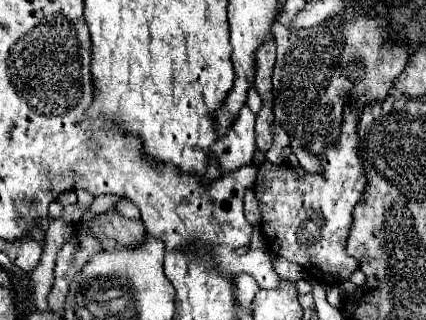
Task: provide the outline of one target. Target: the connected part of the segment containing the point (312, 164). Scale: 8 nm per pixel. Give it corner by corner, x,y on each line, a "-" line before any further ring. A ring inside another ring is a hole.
296,141
290,143
290,147
294,149
294,153
296,153
296,157
298,157
298,161
300,161
300,165
302,165
304,171
308,171
308,173
318,173
318,171
322,171
322,163
320,163
316,157
312,157
308,151
300,149
300,145
296,145

